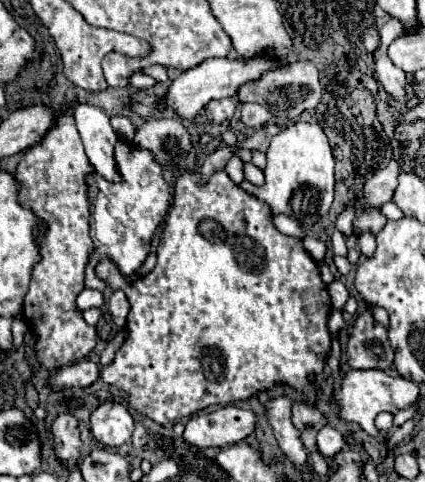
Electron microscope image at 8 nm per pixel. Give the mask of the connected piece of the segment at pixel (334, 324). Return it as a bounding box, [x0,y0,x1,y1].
[327,309,345,337]

